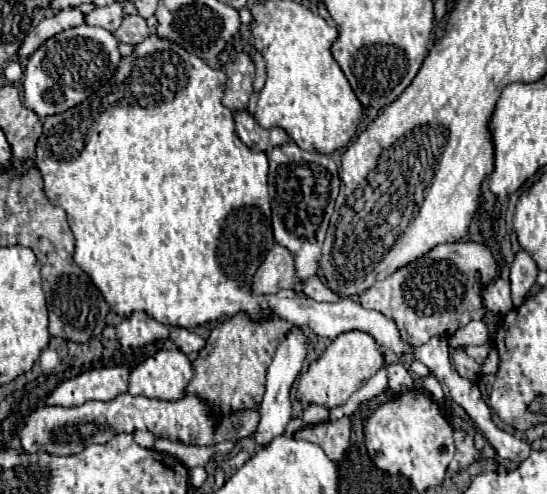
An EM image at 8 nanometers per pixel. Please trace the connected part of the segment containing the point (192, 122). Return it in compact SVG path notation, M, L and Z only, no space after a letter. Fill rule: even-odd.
M149 34L141 44L135 44L131 56L121 58L115 76L107 84L81 104L43 120L43 134L37 142L37 168L45 184L43 192L51 204L67 212L67 222L75 236L75 262L89 274L109 308L119 316L145 312L161 324L181 328L195 328L223 314L233 316L237 312L247 312L255 320L279 316L295 326L307 326L317 336L329 340L349 330L367 332L379 346L397 356L409 354L425 364L431 374L449 388L451 398L479 426L495 452L501 458L523 462L531 452L529 444L499 430L494 424L477 384L461 378L451 366L445 338L433 336L429 342L413 346L395 322L377 310L365 310L351 298L327 304L289 290L283 298L265 296L265 306L255 306L255 298L249 294L247 286L261 260L271 246L275 246L267 184L269 161L263 152L251 152L243 146L235 134L233 112L221 104L225 80L227 76L223 70L207 66L205 60L167 38Z

